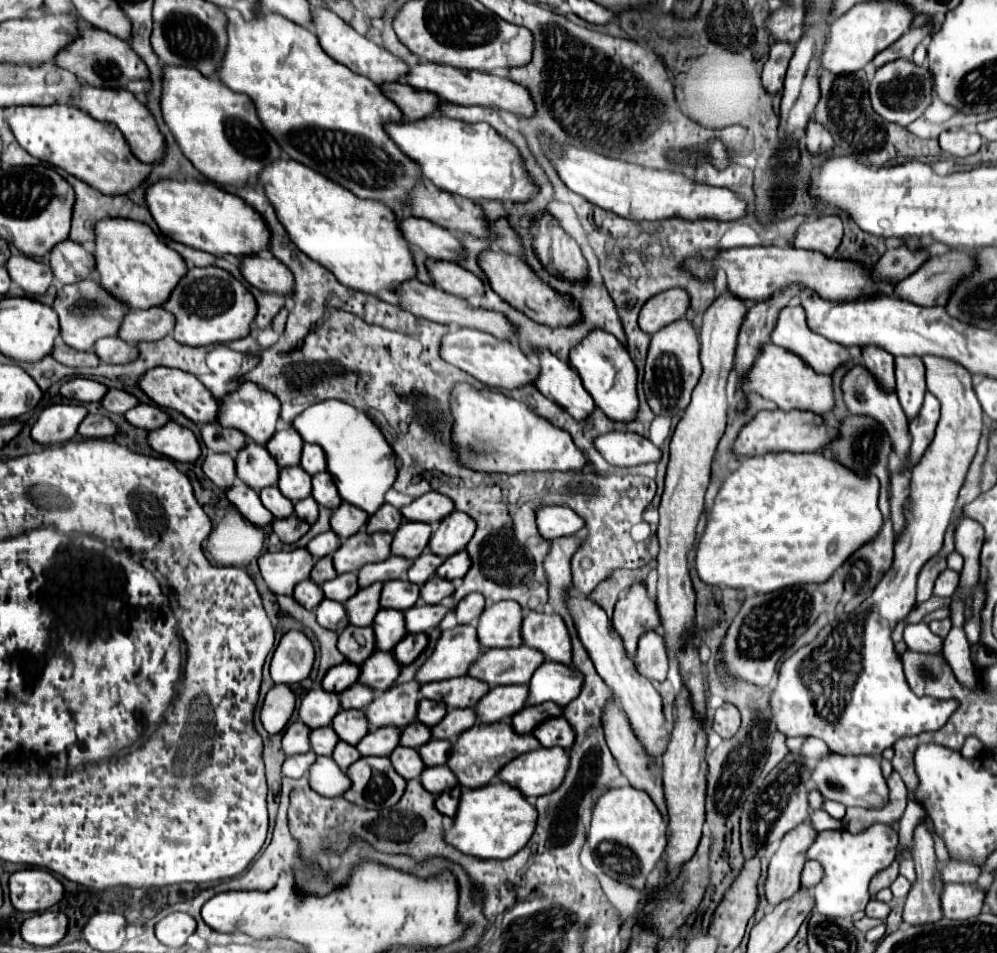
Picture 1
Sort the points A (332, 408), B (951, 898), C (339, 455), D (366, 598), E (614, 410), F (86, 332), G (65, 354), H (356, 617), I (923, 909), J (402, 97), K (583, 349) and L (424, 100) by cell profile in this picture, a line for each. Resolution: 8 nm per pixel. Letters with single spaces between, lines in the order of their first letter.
A C
B
D H
E K
F
G
I
J L

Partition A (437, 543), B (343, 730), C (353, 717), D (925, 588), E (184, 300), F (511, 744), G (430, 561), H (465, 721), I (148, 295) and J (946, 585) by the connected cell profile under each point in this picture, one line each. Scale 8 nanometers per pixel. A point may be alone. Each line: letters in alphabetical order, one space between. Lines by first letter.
A
B C
D
E
F
G
H
I
J

